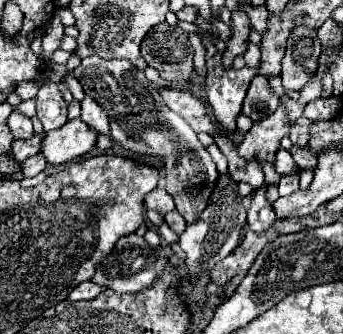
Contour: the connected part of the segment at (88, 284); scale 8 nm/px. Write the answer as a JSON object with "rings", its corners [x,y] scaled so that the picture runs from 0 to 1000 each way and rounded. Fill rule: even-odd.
{"rings":[[[245,841],[239,853],[227,853],[204,883],[198,895],[204,901],[239,901],[239,895],[280,895],[292,877],[303,871],[303,859],[280,853],[274,841]]]}

